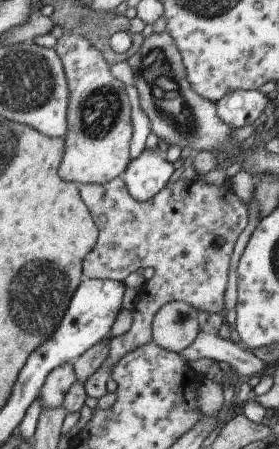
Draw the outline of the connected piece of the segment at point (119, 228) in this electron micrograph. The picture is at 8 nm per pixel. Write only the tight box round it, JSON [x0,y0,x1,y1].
[80,176,247,398]

